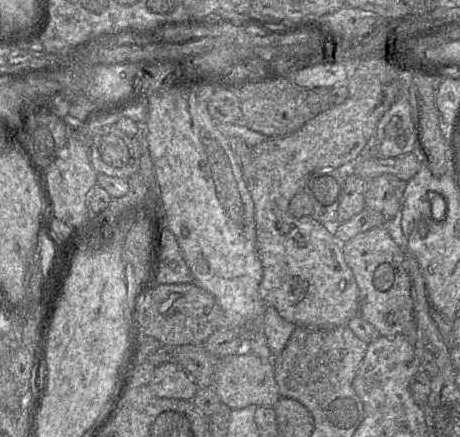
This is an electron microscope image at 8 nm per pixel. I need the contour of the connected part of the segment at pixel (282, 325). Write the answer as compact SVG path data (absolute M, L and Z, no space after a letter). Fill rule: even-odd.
M266 305L263 329L273 357L281 354L296 327L293 323L283 319L273 306Z

